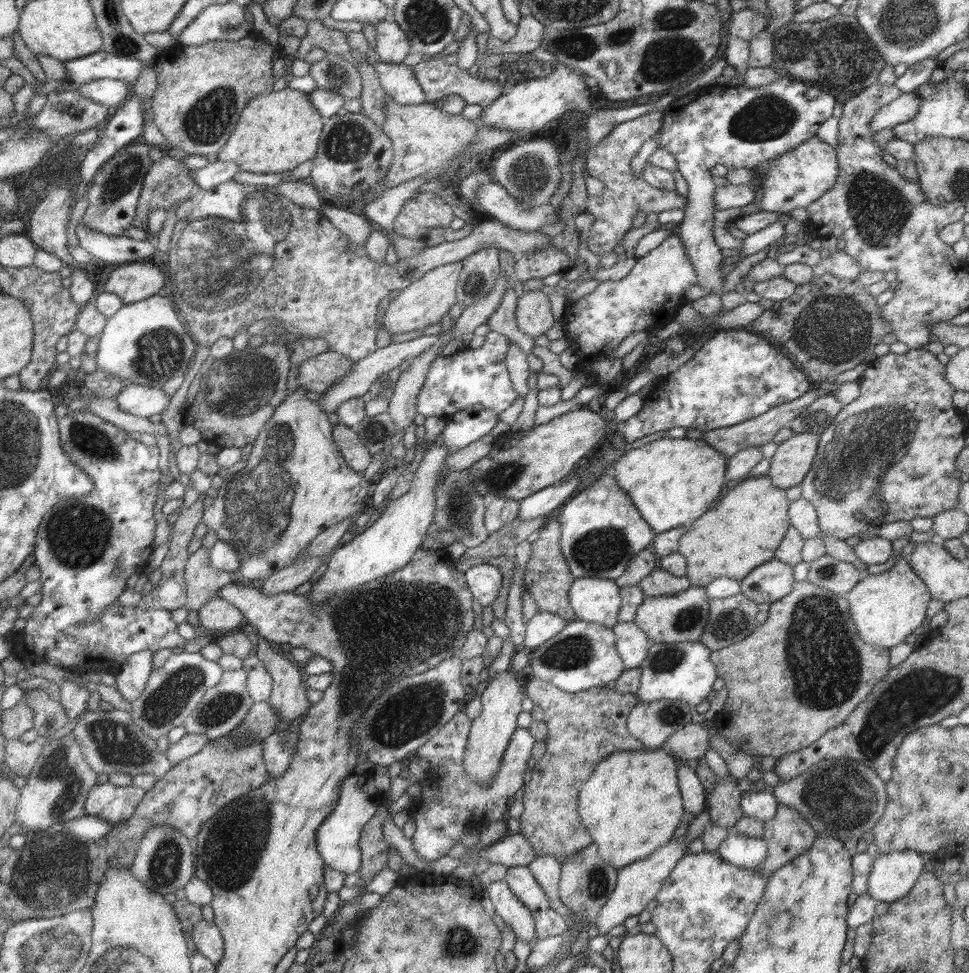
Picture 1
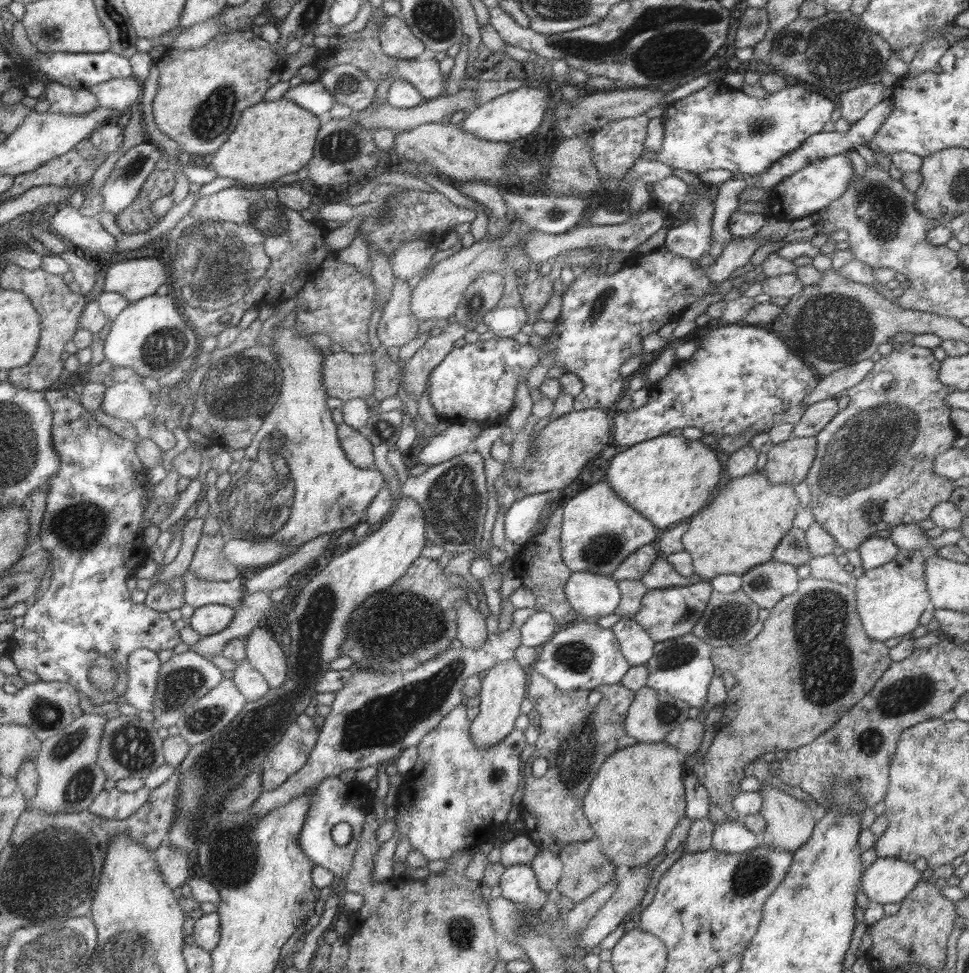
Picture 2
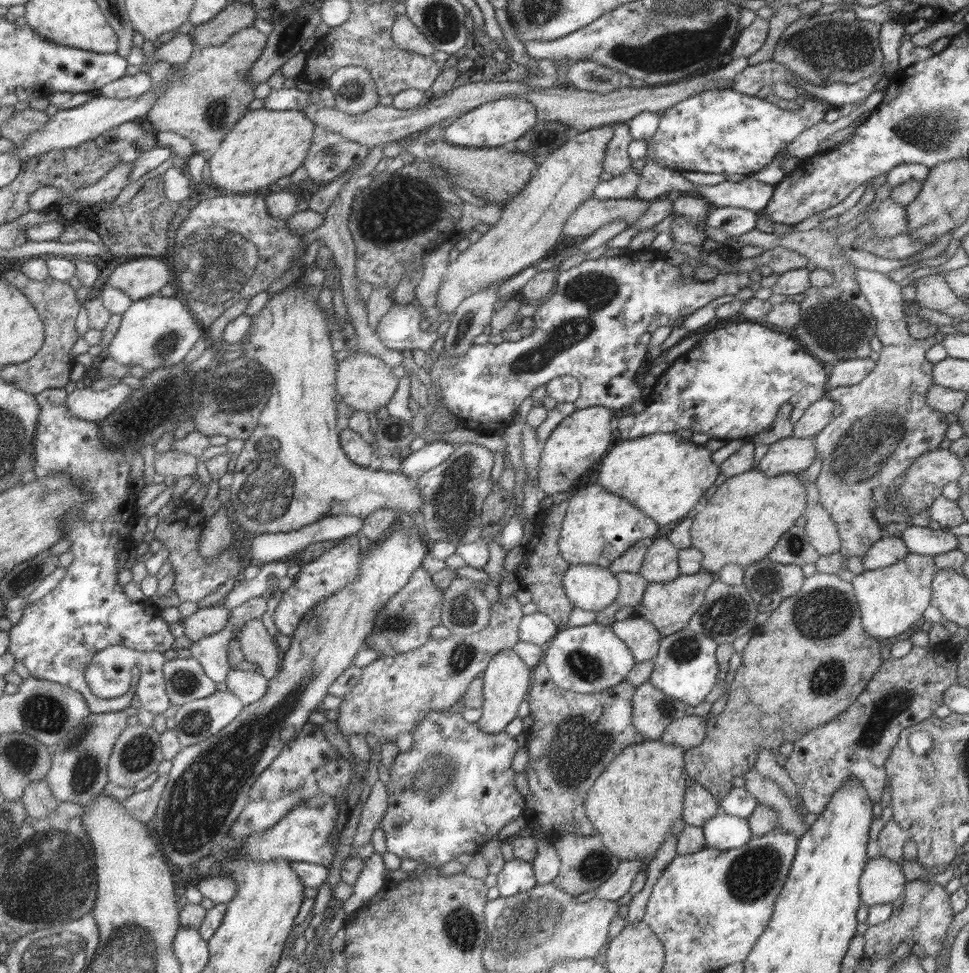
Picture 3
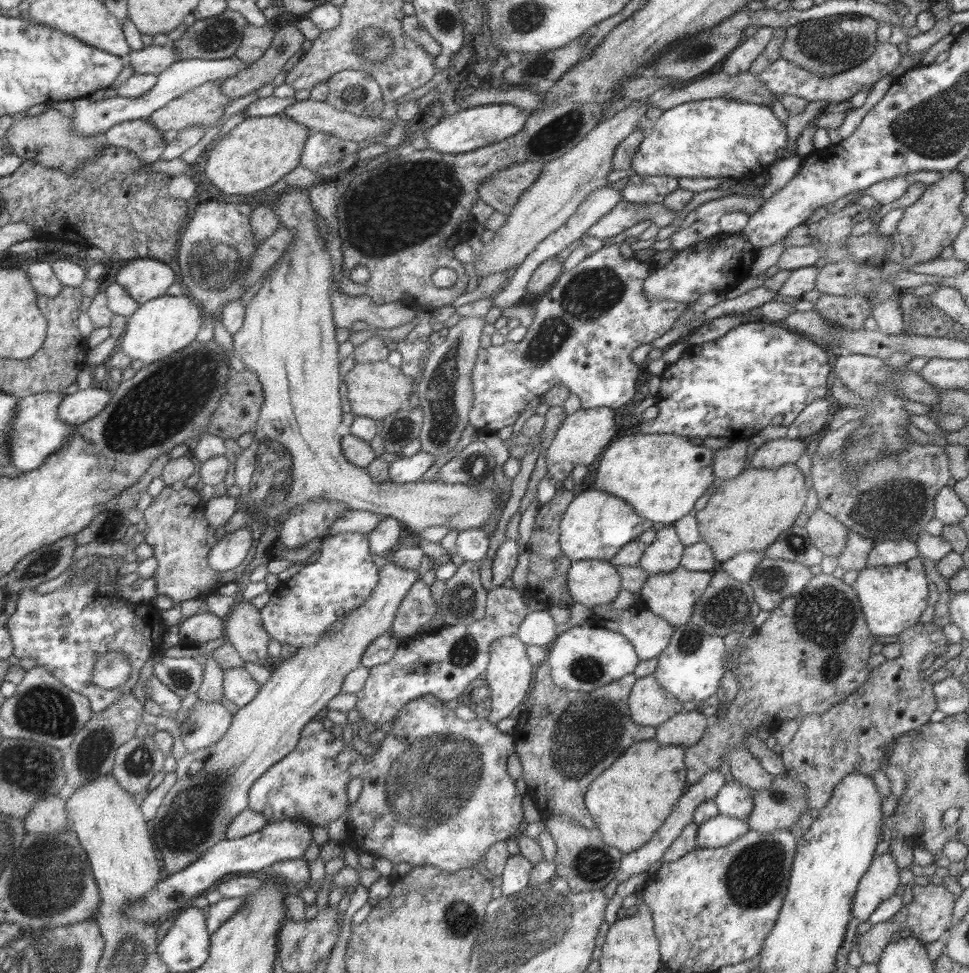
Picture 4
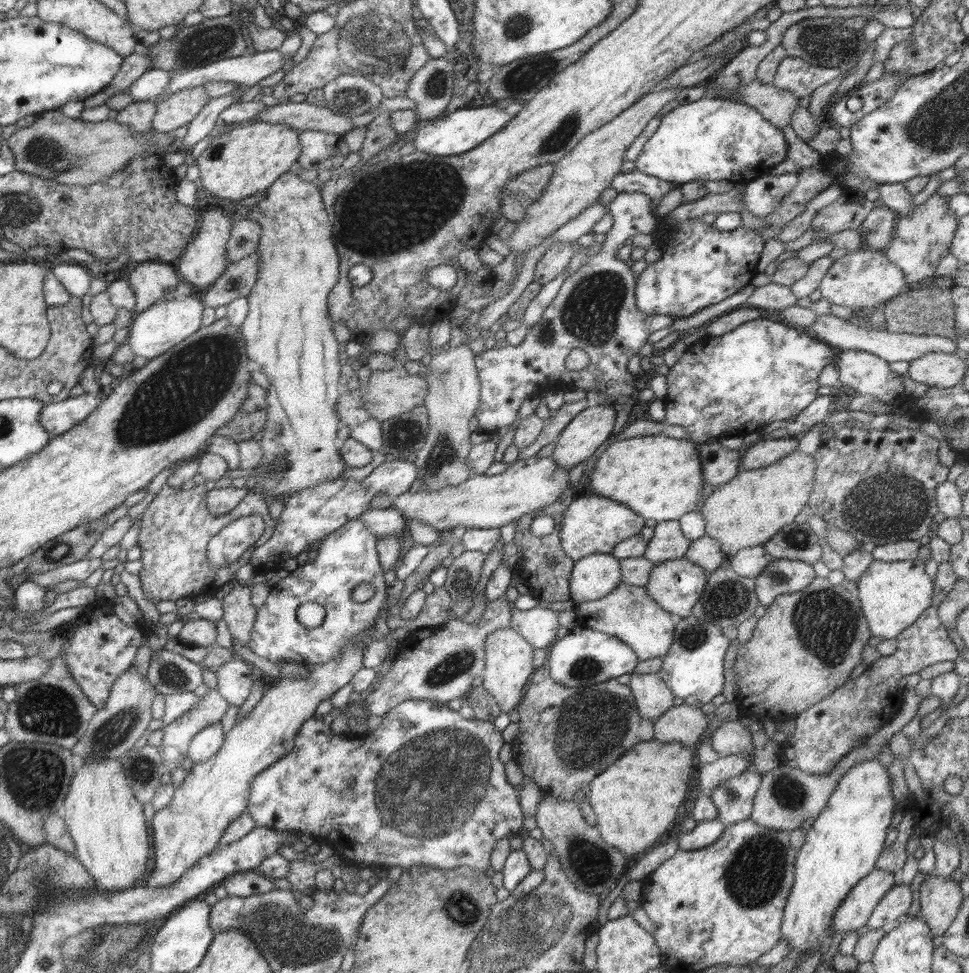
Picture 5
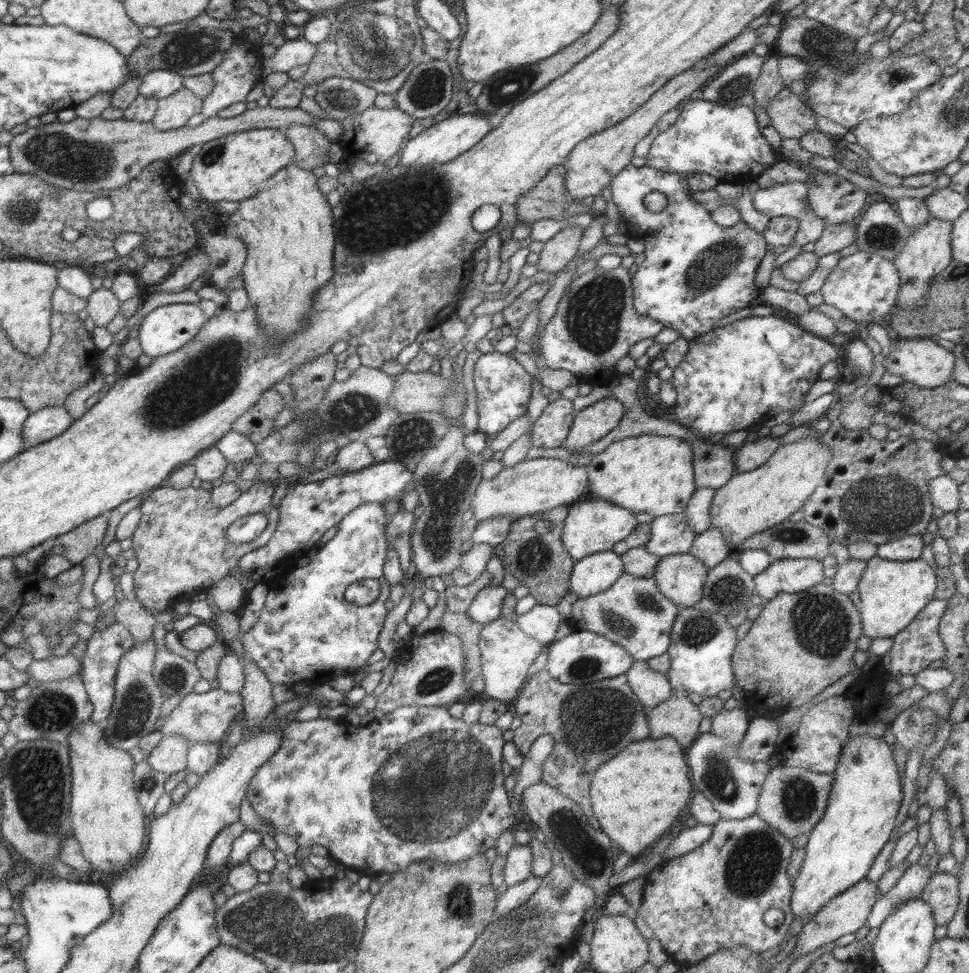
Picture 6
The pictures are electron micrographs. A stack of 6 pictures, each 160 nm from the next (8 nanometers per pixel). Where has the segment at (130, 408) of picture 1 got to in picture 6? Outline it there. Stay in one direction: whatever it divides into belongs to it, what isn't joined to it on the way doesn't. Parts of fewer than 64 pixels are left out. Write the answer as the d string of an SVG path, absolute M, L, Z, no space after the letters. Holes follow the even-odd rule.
M63 406L45 407L29 413L20 430L23 451L59 436L72 422Z

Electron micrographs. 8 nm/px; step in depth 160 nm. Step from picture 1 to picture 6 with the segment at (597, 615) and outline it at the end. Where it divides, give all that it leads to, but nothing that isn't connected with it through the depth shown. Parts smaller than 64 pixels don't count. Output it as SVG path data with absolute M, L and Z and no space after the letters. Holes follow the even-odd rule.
M601 551L574 561L569 592L587 598L607 590L624 573L620 554Z

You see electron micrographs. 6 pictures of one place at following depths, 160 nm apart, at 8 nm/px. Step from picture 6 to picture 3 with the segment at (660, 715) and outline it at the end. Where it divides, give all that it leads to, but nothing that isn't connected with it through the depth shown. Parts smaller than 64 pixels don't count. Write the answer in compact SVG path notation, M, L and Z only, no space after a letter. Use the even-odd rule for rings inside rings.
M683 715L673 720L661 733L659 740L663 744L677 745L684 749L697 746L705 736L708 719L697 715Z

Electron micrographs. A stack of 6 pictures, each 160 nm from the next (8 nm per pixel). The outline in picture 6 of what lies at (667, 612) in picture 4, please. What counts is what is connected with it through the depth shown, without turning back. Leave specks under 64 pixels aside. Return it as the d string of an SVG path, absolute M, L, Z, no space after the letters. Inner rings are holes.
M670 554L661 557L655 565L657 590L676 606L693 607L703 597L703 585L707 580L708 566L695 555Z

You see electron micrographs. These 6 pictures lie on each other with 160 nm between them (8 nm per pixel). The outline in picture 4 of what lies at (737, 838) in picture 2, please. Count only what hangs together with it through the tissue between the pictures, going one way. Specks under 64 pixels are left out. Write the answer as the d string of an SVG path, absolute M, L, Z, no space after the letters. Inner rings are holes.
M717 814L698 825L695 841L697 848L719 848L735 842L735 838L739 838L747 830L747 822Z

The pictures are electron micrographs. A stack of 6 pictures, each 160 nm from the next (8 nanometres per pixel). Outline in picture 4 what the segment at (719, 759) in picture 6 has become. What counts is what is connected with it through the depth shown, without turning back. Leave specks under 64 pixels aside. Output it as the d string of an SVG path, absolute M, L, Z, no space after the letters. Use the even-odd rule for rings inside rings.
M735 780L726 782L713 799L718 814L747 822L753 809L753 793L743 783Z

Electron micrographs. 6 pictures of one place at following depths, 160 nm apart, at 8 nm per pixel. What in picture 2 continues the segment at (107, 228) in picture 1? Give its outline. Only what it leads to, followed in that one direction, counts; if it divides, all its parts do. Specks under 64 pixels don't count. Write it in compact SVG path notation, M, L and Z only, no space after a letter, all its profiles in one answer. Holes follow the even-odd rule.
M143 141L130 149L127 149L122 156L118 158L110 175L100 188L100 195L103 199L102 210L109 211L113 218L120 210L123 210L137 195L148 177L148 174L155 168L155 162L163 158L164 153L160 147L156 147L152 142Z

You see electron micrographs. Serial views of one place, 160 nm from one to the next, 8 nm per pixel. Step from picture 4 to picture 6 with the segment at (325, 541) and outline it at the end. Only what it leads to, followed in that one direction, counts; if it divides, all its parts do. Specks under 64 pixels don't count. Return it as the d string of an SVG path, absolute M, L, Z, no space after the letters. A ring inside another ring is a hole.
M383 501L366 502L348 512L337 524L335 535L322 547L310 553L310 563L303 567L292 566L283 578L268 583L263 609L255 624L241 637L242 648L272 684L283 684L293 689L298 685L312 688L328 684L337 676L353 675L377 649L377 634L387 614L385 600L389 598L389 583L384 579L382 568L388 542L384 533L385 512ZM364 578L377 580L380 592L377 599L367 606L346 602L343 593L348 584Z

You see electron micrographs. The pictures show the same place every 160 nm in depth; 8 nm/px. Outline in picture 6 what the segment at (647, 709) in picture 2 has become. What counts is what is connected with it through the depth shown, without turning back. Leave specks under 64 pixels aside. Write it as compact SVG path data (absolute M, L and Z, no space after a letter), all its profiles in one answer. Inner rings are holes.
M634 660L625 676L635 698L638 698L646 709L675 694L666 673L661 674L649 668L646 661Z

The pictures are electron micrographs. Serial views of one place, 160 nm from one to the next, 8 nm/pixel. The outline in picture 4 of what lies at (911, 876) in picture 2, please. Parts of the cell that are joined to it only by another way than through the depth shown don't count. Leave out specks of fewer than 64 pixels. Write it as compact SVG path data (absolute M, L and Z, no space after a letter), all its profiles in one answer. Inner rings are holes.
M891 854L875 855L871 865L860 878L851 903L851 916L863 922L897 888L899 873Z

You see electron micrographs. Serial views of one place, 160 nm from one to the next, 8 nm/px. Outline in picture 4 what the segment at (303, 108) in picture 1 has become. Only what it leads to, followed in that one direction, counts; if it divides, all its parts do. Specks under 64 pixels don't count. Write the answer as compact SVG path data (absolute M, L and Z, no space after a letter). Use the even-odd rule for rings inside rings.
M285 115L245 117L211 148L200 168L223 194L251 194L265 190L300 164L300 154L311 130Z

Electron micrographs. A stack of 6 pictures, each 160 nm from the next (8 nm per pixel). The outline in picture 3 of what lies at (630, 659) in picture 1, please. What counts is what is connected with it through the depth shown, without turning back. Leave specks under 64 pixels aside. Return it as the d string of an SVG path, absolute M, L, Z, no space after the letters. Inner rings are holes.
M634 615L613 621L610 627L617 638L628 646L635 663L649 660L656 655L662 636L650 622Z

